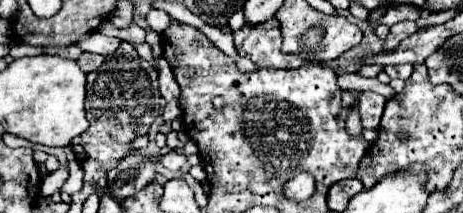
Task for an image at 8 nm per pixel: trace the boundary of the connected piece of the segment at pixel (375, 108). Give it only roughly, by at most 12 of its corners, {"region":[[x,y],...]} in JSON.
{"region":[[376,92],[360,94],[362,126],[378,130],[386,98]]}

